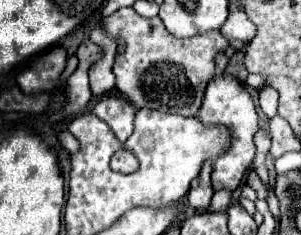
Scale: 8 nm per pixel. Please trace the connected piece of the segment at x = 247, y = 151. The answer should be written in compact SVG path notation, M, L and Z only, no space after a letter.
M221 74L215 76L207 88L205 88L205 96L203 96L203 104L199 108L199 120L205 124L223 124L227 128L233 130L233 140L231 140L231 148L229 152L225 152L223 156L217 158L215 166L213 166L213 188L221 190L221 188L229 188L235 190L245 174L245 170L251 166L253 156L255 156L255 144L253 144L253 136L259 130L257 126L257 108L253 104L253 98L249 94L249 90L231 74Z

